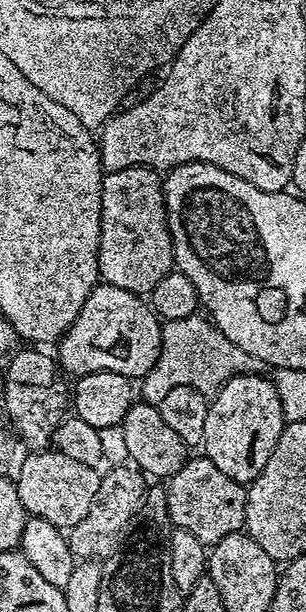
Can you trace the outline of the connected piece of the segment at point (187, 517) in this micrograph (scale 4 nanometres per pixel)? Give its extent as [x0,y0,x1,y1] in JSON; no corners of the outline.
[167,457,248,545]

